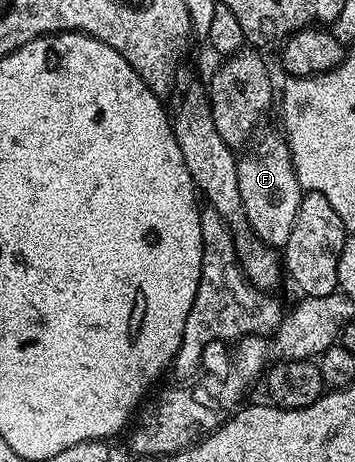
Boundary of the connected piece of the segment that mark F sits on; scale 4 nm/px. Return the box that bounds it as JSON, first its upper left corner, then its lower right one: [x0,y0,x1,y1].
[236,134,302,250]

